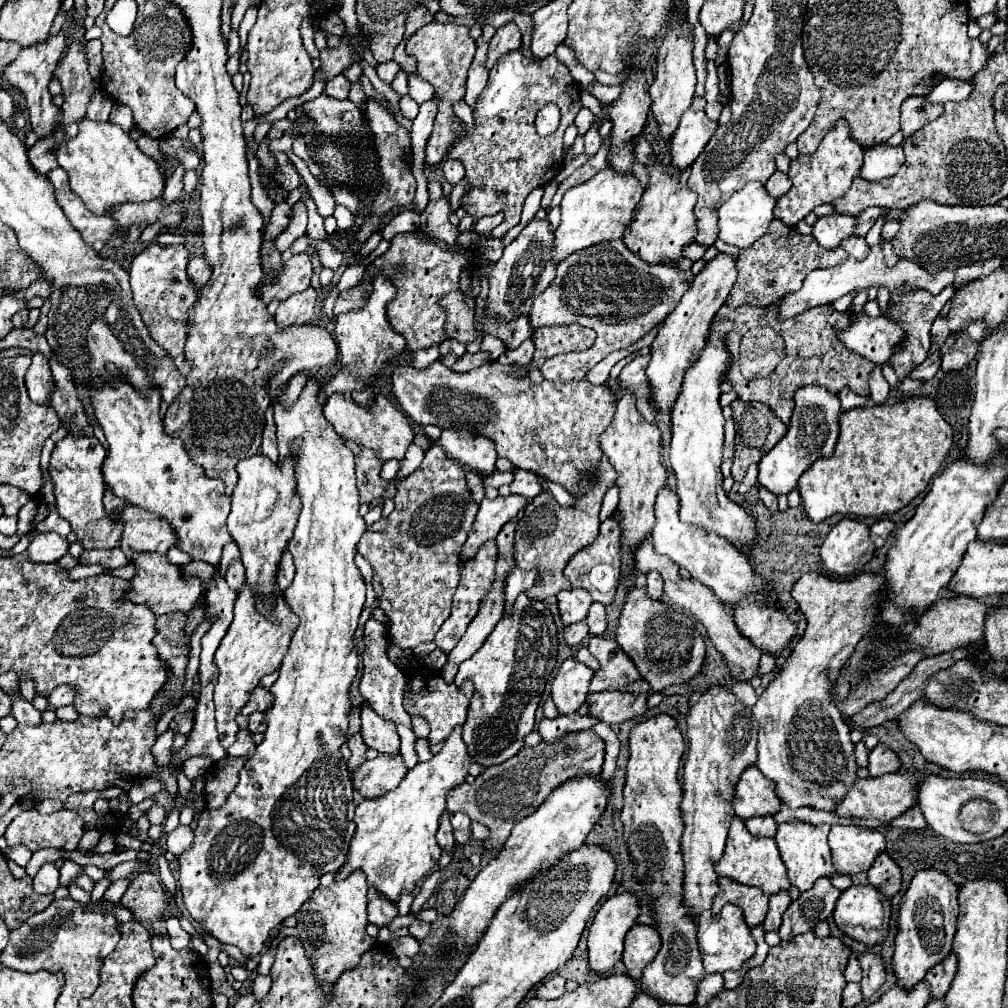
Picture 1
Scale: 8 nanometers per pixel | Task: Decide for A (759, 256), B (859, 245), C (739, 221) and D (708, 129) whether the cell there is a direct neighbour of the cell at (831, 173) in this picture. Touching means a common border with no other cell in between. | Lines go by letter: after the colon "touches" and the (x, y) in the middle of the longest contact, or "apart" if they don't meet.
A: touches (784, 221)
B: apart
C: touches (773, 208)
D: apart

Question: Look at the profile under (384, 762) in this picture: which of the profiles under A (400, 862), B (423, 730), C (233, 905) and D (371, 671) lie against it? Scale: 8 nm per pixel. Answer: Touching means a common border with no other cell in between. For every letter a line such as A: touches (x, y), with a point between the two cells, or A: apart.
A: touches (387, 790)
B: apart
C: touches (353, 785)
D: touches (403, 760)

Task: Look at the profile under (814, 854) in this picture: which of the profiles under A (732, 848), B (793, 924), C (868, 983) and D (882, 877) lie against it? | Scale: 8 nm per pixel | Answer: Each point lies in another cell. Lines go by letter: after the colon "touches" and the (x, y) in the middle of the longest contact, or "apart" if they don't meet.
A: touches (782, 861)
B: touches (815, 882)
C: apart
D: apart

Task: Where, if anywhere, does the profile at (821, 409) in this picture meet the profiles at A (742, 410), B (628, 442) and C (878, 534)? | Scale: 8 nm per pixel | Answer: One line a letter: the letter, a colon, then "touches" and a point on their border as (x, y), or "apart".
A: touches (775, 444)
B: apart
C: apart

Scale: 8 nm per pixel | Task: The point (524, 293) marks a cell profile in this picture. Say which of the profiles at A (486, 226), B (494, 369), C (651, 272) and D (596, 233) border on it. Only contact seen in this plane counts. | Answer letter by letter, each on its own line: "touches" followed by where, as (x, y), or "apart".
A: apart
B: apart
C: touches (545, 288)
D: touches (553, 248)

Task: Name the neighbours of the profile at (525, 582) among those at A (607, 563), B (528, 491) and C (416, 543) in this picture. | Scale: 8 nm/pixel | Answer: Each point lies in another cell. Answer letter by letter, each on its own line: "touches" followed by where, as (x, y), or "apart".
A: apart
B: apart
C: apart

